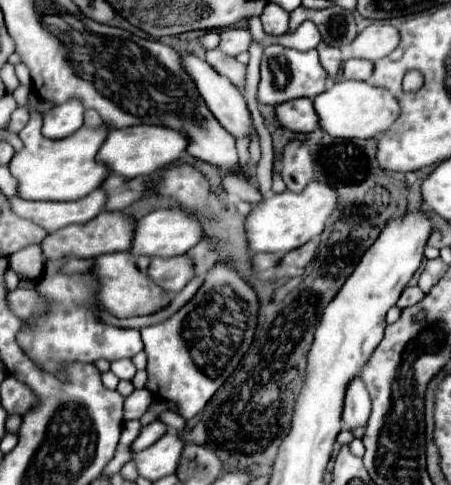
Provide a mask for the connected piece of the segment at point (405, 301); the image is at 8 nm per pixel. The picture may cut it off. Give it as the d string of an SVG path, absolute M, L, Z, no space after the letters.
M405 287L405 291L401 293L399 301L397 301L397 307L403 309L403 307L409 307L409 305L415 305L417 301L421 301L425 293L419 289L419 287Z

